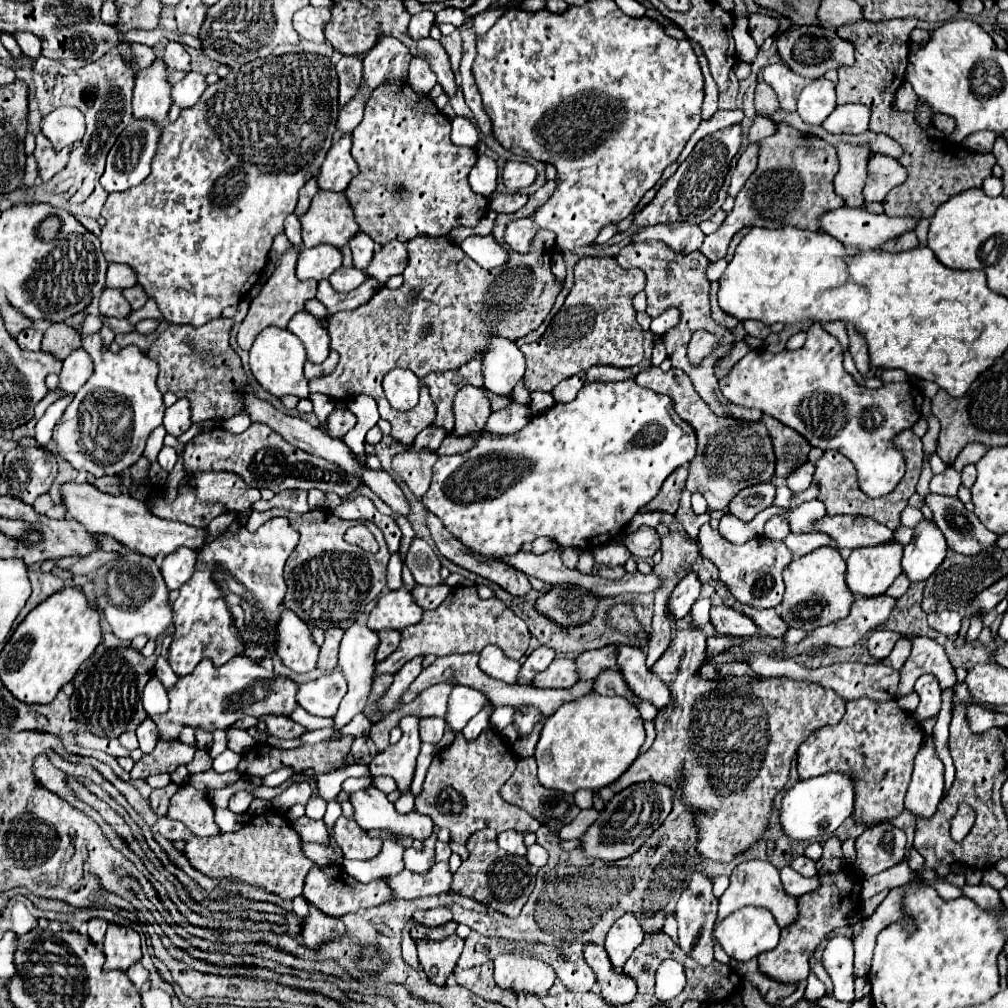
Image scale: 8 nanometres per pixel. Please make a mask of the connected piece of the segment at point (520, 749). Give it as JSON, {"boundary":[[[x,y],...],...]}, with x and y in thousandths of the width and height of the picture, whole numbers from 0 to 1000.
{"boundary":[[[538,712],[536,718],[532,718],[530,726],[528,726],[524,732],[514,732],[514,734],[512,734],[510,746],[512,746],[516,752],[524,752],[524,750],[530,748],[530,742],[532,742],[532,736],[534,736],[534,732],[536,732],[536,724],[538,724],[538,716],[540,716],[540,714],[542,714],[542,712]]]}

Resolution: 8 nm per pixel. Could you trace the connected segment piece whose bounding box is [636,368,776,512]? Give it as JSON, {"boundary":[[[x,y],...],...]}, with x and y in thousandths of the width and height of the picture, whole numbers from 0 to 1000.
{"boundary":[[[643,365],[641,369],[635,369],[631,373],[631,379],[653,391],[665,393],[669,399],[671,411],[688,425],[692,446],[683,464],[681,484],[685,488],[696,490],[702,498],[704,508],[720,506],[726,494],[742,482],[764,478],[770,464],[770,452],[768,452],[762,427],[754,417],[738,419],[724,413],[716,413],[716,415],[710,413],[688,389],[688,385],[685,383],[685,375],[677,367],[671,367],[671,365],[665,365],[663,369],[657,369],[655,365]]]}

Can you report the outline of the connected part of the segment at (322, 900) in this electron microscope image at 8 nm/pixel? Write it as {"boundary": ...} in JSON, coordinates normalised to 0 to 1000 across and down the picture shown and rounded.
{"boundary":[[[312,857],[310,863],[308,863],[308,869],[304,871],[304,879],[302,879],[300,889],[302,889],[304,895],[313,899],[323,909],[339,911],[339,909],[343,909],[347,905],[355,905],[357,901],[371,901],[371,899],[375,899],[379,895],[385,895],[387,893],[387,881],[383,879],[381,873],[371,873],[371,875],[359,877],[359,875],[351,873],[349,869],[345,869],[339,859],[315,861]]]}

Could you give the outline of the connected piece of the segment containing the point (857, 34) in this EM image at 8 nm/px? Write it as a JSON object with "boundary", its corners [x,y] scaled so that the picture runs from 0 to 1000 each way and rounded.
{"boundary":[[[893,18],[893,20],[877,20],[877,22],[861,22],[855,20],[851,24],[843,24],[839,28],[829,28],[829,34],[835,40],[847,44],[849,62],[843,67],[831,69],[831,103],[859,103],[865,109],[863,129],[869,133],[879,133],[887,137],[897,153],[891,161],[899,167],[901,177],[897,183],[885,187],[877,196],[877,208],[881,214],[911,214],[925,216],[931,204],[940,200],[944,194],[958,190],[962,187],[974,187],[974,181],[984,173],[988,163],[986,153],[968,153],[960,151],[952,143],[944,143],[942,139],[927,139],[917,133],[917,129],[909,123],[905,111],[893,111],[887,107],[887,93],[897,81],[899,65],[901,65],[901,42],[903,32],[909,28],[909,18]]]}

